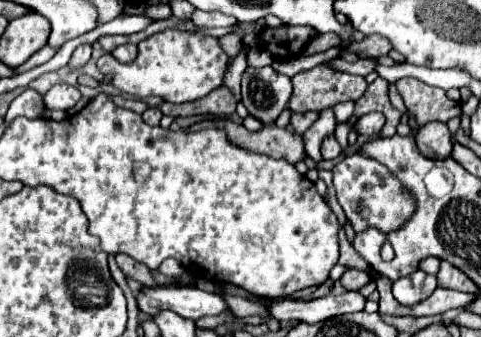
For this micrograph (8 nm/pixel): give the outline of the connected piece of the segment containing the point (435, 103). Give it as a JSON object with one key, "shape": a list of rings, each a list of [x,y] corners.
{"shape":[[[401,78],[395,82],[395,86],[405,106],[413,112],[417,126],[425,126],[433,120],[447,122],[449,118],[461,114],[461,104],[447,98],[445,90],[441,88],[433,88],[417,78]]]}

